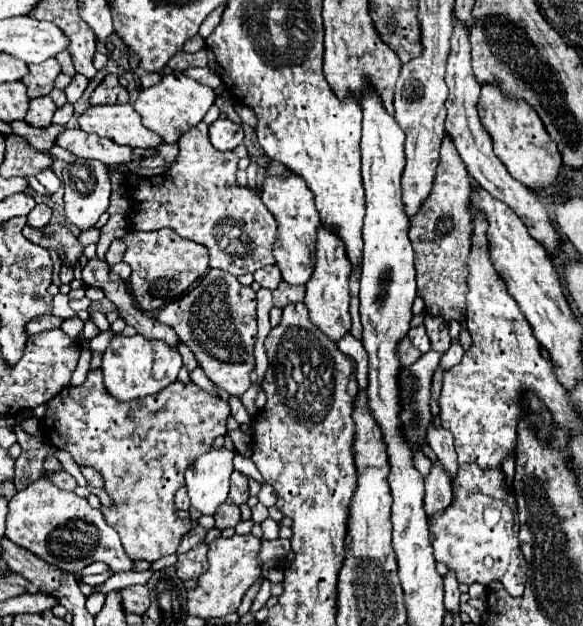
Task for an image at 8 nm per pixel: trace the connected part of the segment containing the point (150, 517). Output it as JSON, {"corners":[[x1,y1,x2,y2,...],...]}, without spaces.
{"corners":[[100,368,90,370,82,386,66,386,46,404,46,414,42,418,44,438,60,448,68,450,80,466,96,468,104,478,104,490,112,498,112,506,102,506,104,520,120,534,122,546,132,560,154,562,162,556,176,554,184,534,192,530,190,520,176,516,174,494,184,486,184,470,204,452,212,448,216,436,226,434,226,420,230,416,230,406,222,398,198,388,196,384,172,382,168,390,160,390,156,398,140,398,136,402,116,402,108,398,104,390,104,380]]}

